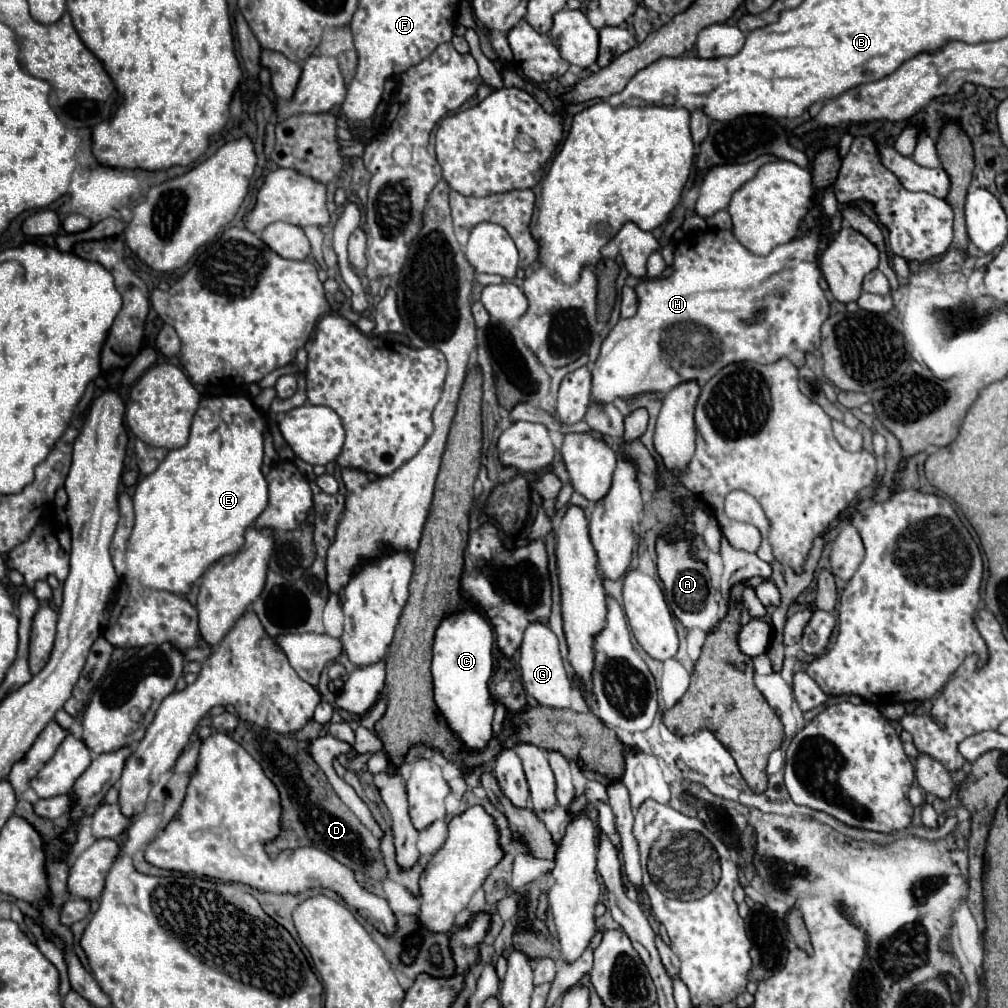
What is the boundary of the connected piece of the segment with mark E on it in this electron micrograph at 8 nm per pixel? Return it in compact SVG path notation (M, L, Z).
M202 396L200 400L200 408L194 414L192 420L192 430L190 430L190 440L184 448L178 450L170 450L168 456L162 460L162 464L148 476L144 476L136 488L134 488L134 512L136 512L136 524L126 548L126 564L128 564L128 576L138 578L146 588L154 588L154 590L168 590L174 594L186 594L190 590L190 586L206 572L206 568L210 564L214 564L218 558L236 552L242 544L244 544L244 532L254 526L254 520L266 510L268 504L268 482L262 474L262 458L264 458L264 430L266 430L266 418L264 414L252 404L250 398L246 396Z

